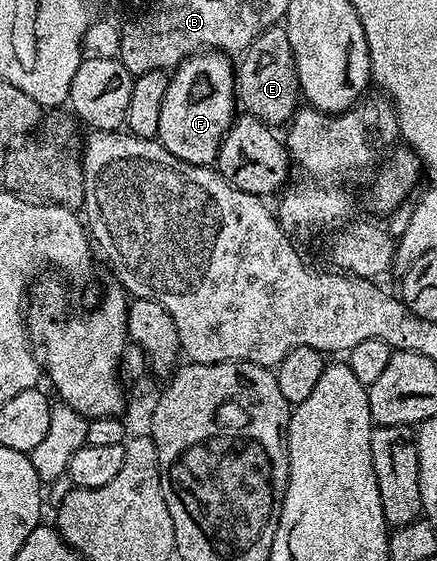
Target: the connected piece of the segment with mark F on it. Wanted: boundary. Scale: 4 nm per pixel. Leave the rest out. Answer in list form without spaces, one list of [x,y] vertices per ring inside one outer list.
[[[200,50],[186,56],[170,73],[171,81],[161,101],[161,122],[158,141],[177,158],[190,164],[211,166],[219,159],[219,147],[225,134],[231,128],[231,122],[237,115],[237,95],[235,92],[236,65],[231,64],[232,57],[218,50]]]

